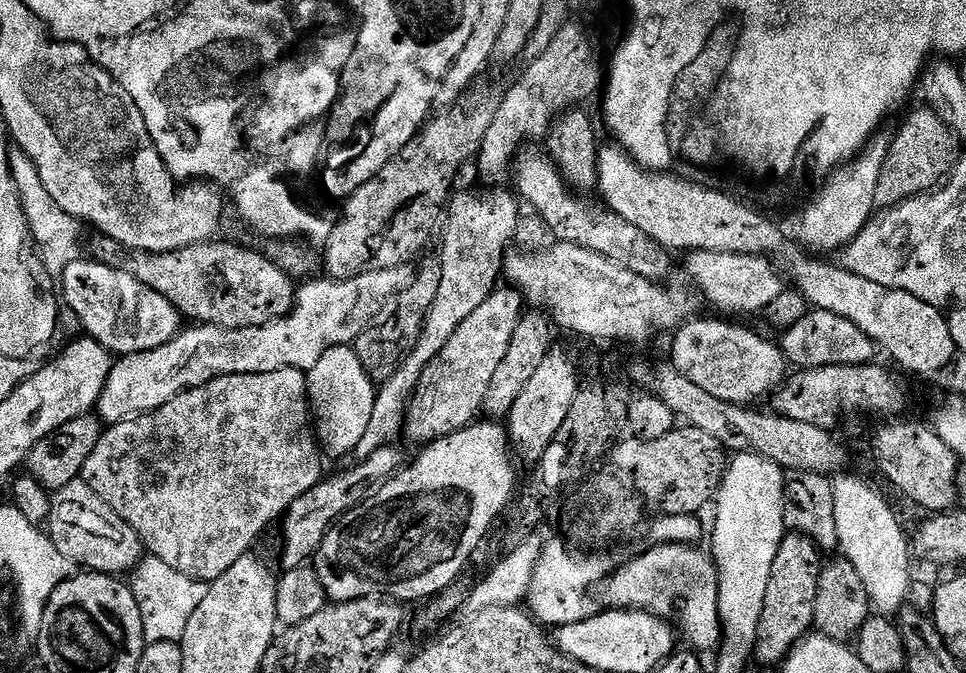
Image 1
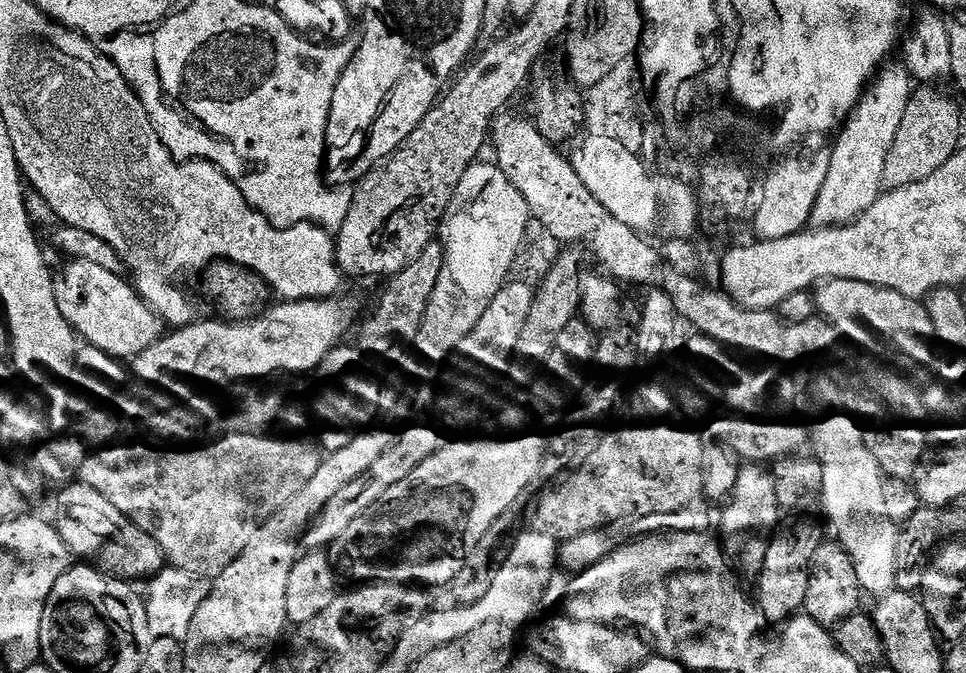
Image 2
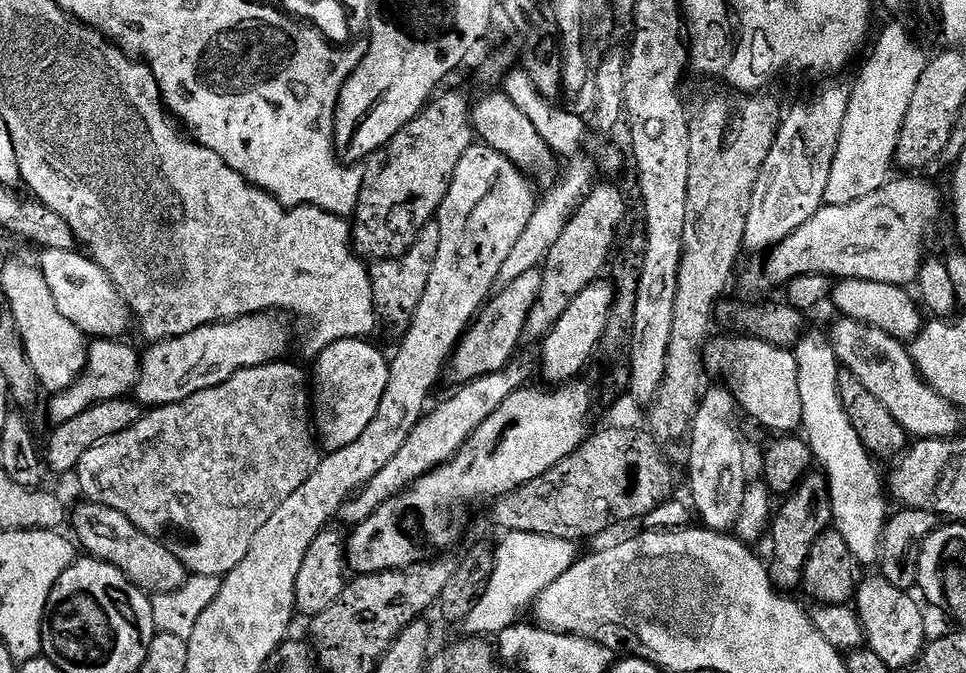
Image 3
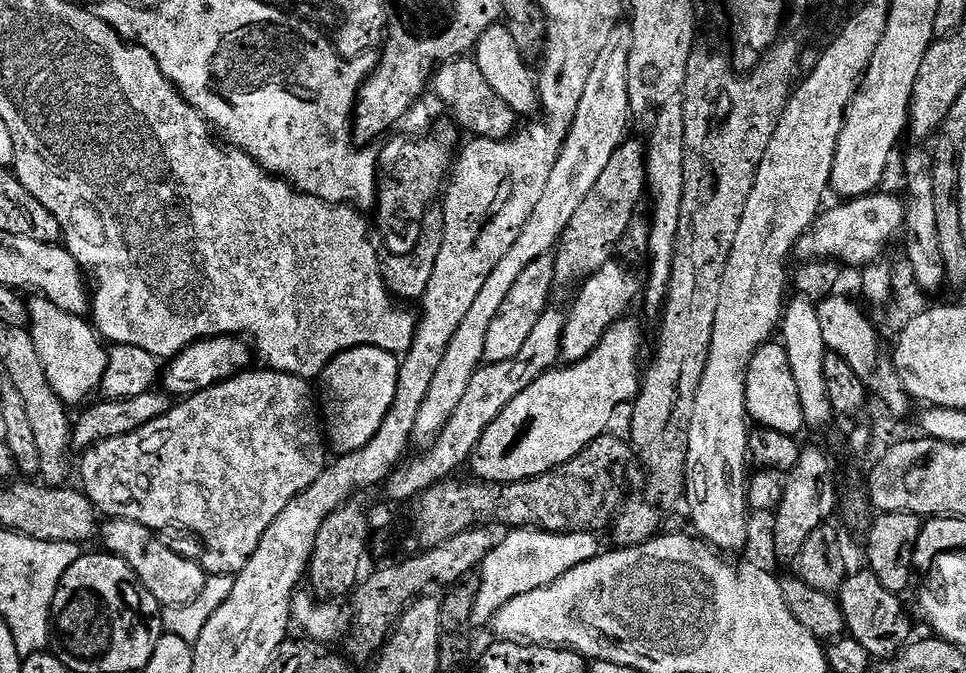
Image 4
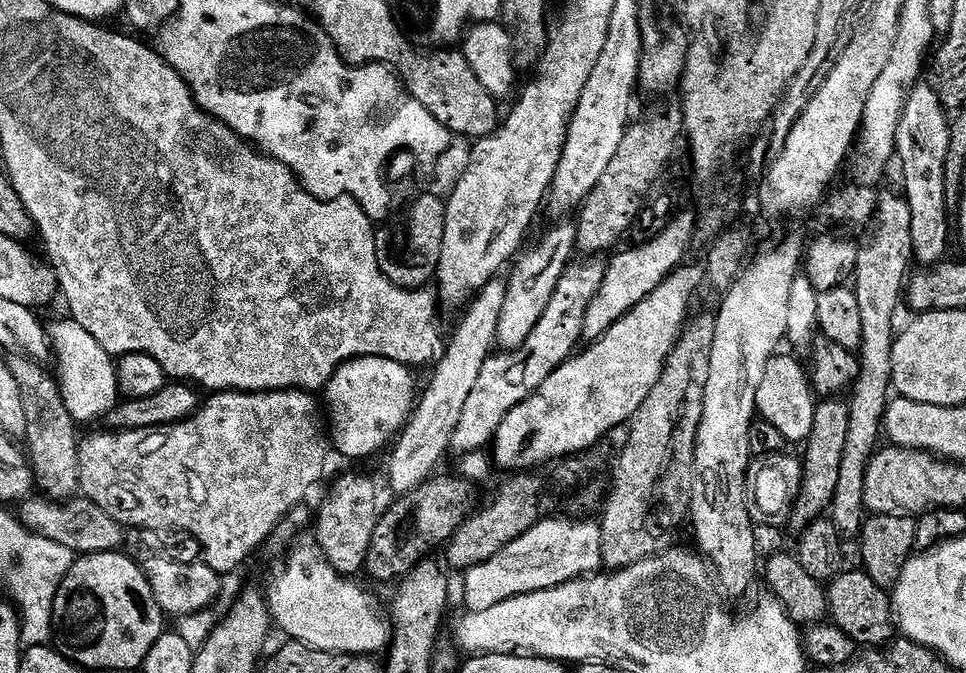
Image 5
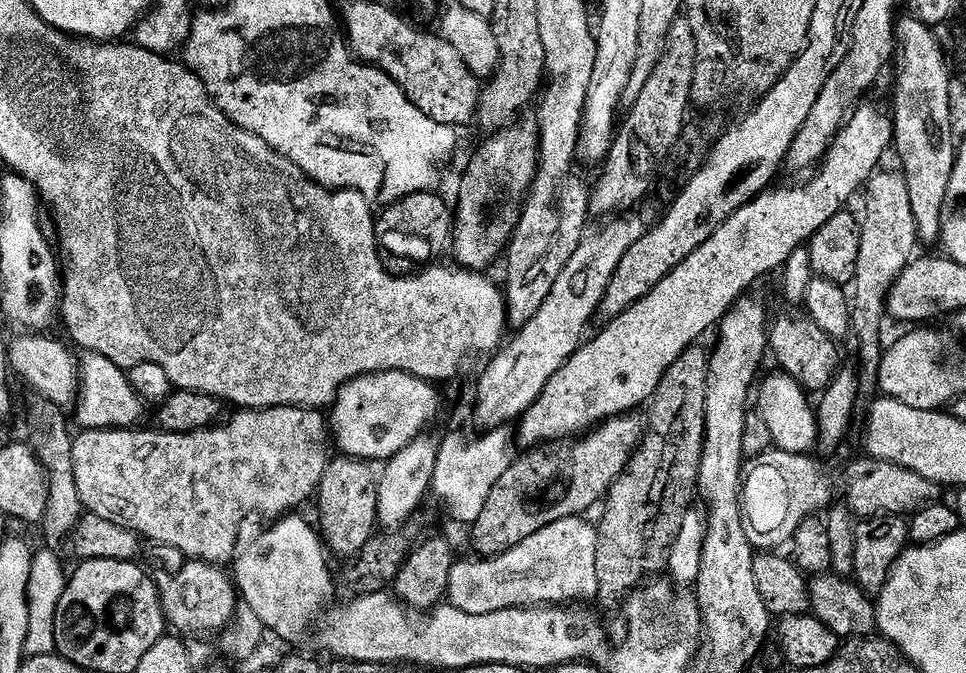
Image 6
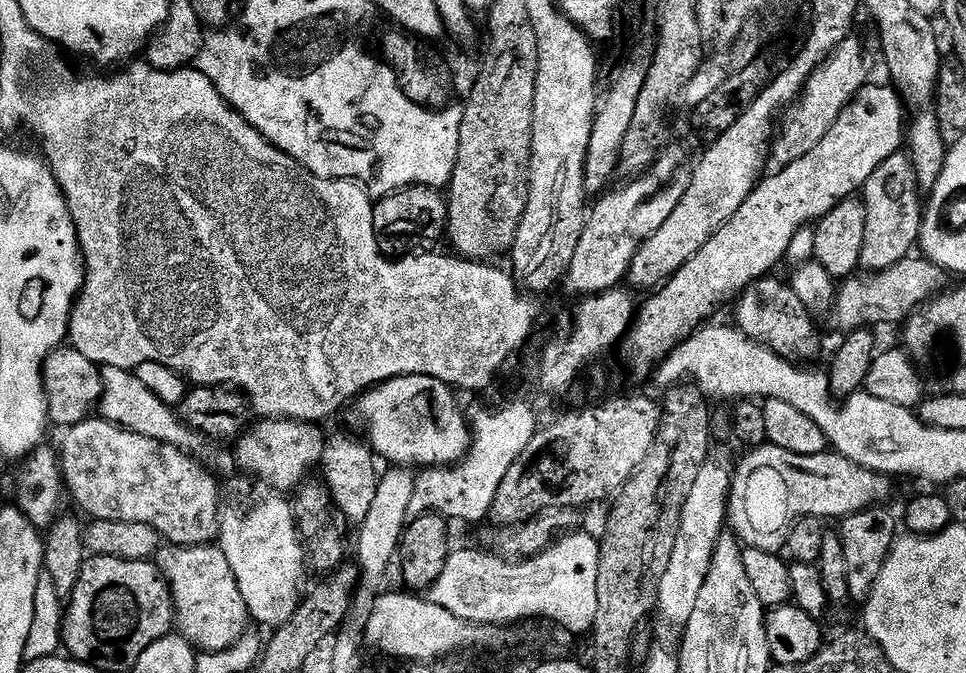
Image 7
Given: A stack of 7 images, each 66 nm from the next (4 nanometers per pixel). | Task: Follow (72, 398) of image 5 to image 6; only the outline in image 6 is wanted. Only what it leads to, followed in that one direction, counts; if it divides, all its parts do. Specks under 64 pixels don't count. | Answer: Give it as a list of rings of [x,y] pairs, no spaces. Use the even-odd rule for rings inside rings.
[[[84,352],[79,357],[80,391],[74,405],[76,420],[84,430],[128,430],[144,416],[145,401],[132,385],[129,373],[110,358],[97,352]]]

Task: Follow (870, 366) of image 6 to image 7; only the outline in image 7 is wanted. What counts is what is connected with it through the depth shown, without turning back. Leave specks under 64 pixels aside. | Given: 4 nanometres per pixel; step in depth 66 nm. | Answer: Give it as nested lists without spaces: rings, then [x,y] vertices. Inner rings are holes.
[[[904,150],[895,152],[886,158],[883,167],[888,170],[892,168],[892,172],[881,170],[870,174],[862,189],[866,238],[862,238],[860,268],[873,272],[883,271],[913,255],[920,238],[922,219],[922,189],[912,165],[912,157]]]

